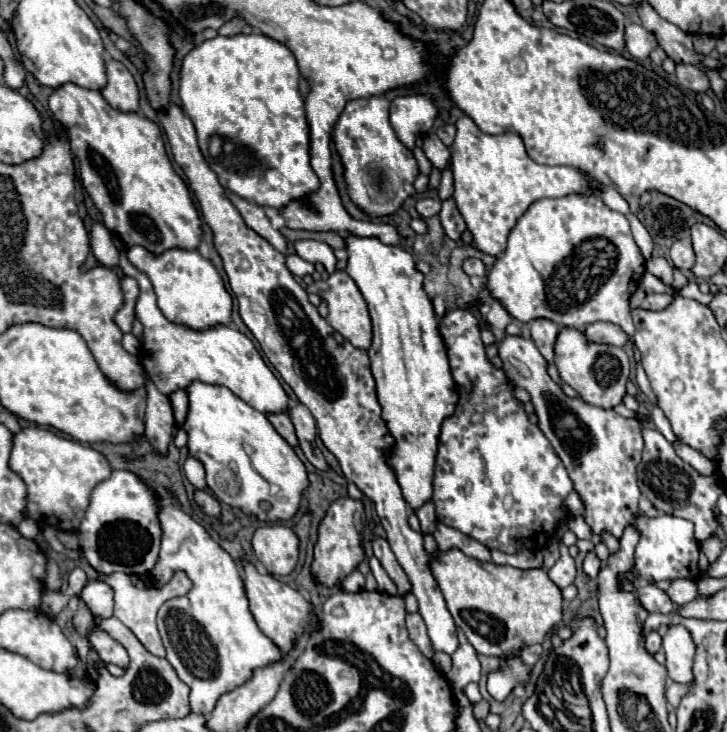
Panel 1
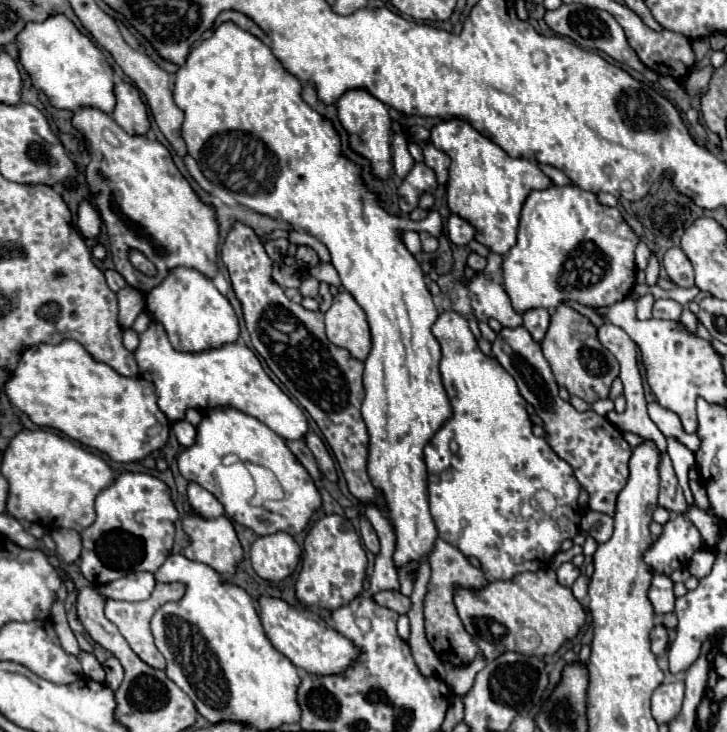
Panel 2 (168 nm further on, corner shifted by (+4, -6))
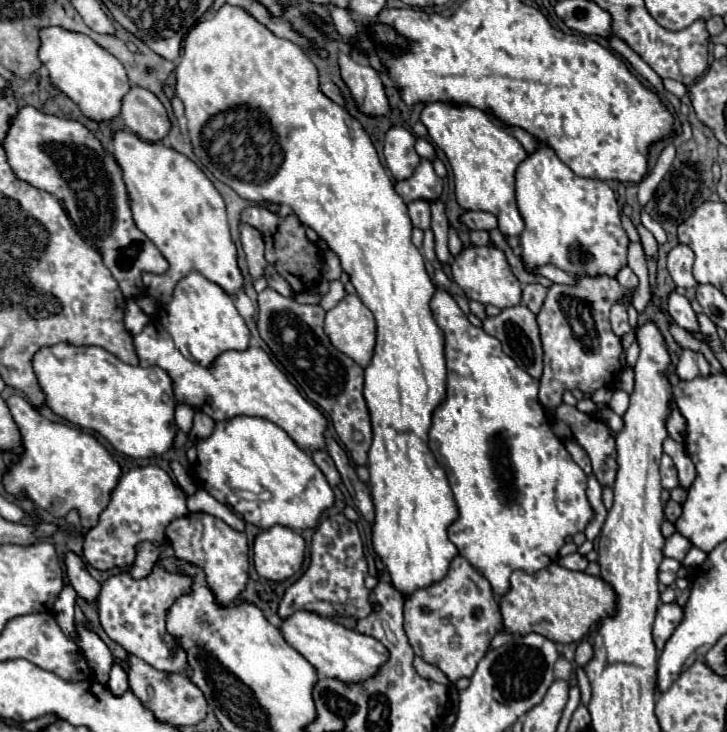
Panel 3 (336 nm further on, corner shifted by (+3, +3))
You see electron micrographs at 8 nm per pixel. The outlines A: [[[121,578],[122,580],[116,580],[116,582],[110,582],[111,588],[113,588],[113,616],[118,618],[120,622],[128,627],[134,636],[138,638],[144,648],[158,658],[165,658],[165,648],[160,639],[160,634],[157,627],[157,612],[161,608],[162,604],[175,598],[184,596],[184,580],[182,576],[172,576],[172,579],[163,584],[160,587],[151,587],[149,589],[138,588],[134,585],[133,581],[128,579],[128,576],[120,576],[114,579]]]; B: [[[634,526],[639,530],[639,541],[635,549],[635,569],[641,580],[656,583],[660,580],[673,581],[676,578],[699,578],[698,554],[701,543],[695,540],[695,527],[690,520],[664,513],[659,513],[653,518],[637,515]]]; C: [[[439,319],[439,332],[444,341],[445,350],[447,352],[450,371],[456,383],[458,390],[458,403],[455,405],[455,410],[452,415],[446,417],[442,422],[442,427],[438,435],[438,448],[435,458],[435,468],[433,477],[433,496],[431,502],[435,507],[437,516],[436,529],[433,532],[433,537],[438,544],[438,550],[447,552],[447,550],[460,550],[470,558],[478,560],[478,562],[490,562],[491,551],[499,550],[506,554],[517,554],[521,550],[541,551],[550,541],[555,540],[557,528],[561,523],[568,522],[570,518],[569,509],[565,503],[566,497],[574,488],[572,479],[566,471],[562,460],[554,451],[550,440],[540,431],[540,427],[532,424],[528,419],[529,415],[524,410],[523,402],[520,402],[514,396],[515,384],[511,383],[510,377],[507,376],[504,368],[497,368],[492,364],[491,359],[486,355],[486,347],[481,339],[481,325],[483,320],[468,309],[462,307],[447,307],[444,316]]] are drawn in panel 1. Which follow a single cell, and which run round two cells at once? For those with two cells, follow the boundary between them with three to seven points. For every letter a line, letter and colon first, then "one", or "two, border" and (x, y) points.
A: one
B: one
C: two, border (437, 523), (441, 522), (449, 527), (458, 529), (491, 550)

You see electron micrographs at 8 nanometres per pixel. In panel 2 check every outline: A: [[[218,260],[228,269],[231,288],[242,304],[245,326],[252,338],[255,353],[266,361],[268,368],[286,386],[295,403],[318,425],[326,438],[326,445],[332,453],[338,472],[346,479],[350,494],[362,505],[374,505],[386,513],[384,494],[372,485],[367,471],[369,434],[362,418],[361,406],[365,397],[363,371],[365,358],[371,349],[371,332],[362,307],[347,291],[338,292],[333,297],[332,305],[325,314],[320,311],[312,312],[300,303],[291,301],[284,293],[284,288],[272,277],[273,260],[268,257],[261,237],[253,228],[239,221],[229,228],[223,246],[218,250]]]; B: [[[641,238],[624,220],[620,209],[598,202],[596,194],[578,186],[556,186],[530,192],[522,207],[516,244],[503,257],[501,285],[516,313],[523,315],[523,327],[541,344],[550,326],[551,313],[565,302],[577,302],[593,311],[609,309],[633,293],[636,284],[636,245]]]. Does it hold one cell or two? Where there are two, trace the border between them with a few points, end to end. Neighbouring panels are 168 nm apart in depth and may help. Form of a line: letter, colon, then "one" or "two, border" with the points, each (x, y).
A: two, border (324, 314), (325, 336), (339, 347), (345, 348), (355, 357), (364, 361)
B: two, border (552, 311), (538, 307), (528, 309), (522, 314)

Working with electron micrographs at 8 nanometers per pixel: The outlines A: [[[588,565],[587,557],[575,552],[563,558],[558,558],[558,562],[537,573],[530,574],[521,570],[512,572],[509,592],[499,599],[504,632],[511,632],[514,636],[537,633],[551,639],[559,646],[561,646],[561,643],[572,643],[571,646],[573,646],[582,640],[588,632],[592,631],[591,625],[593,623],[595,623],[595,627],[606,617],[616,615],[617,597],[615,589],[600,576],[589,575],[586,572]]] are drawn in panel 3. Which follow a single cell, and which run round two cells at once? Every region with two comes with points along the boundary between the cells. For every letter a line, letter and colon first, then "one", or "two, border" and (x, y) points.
A: two, border (557, 562), (569, 569), (585, 571)

